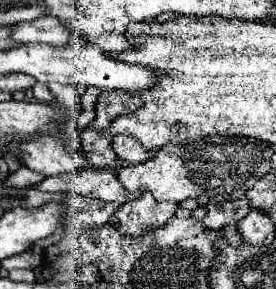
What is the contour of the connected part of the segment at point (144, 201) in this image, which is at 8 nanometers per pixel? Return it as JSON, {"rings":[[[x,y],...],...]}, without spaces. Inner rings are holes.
{"rings":[[[152,194],[134,198],[126,204],[122,204],[114,214],[112,222],[118,228],[118,232],[136,236],[140,230],[150,230],[150,228],[160,228],[164,226],[176,212],[178,204],[174,202],[156,202]]]}

